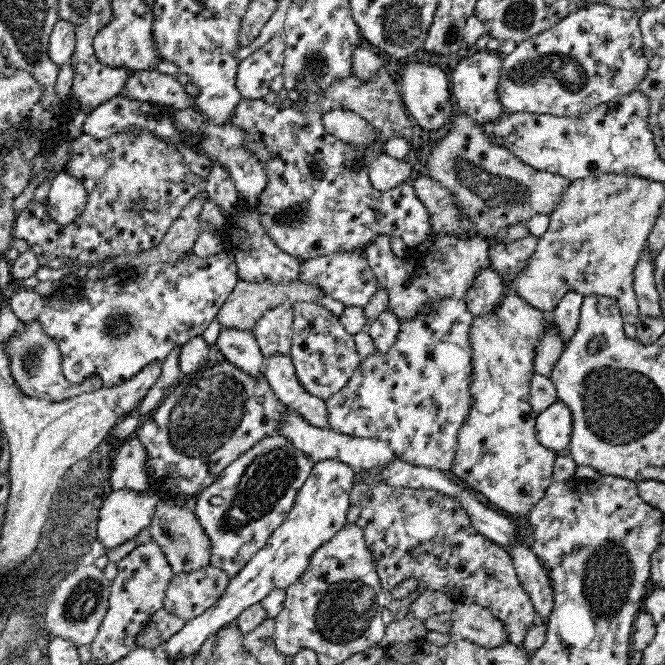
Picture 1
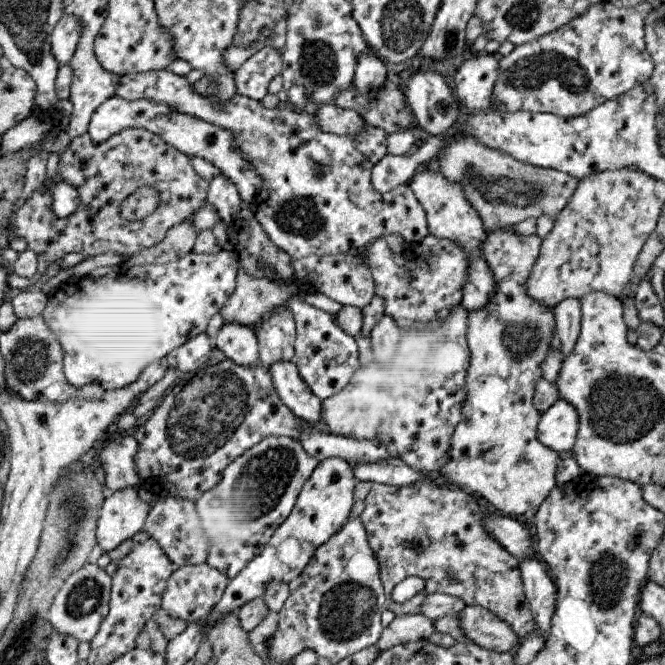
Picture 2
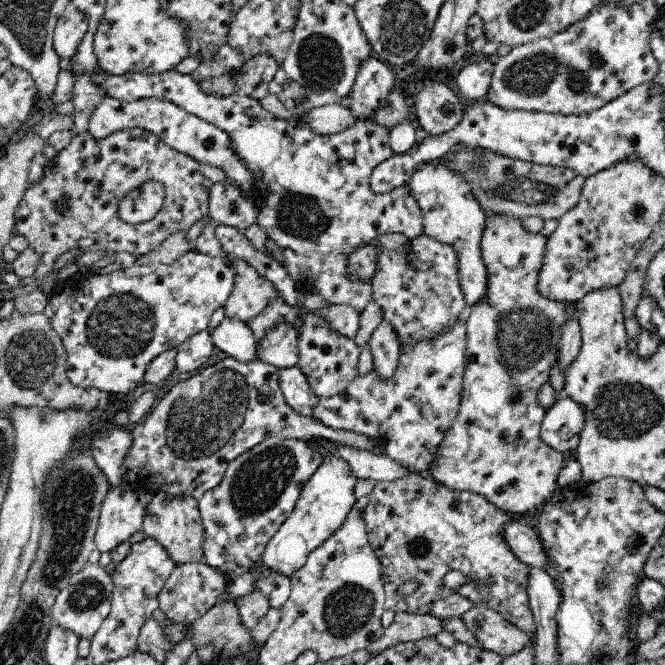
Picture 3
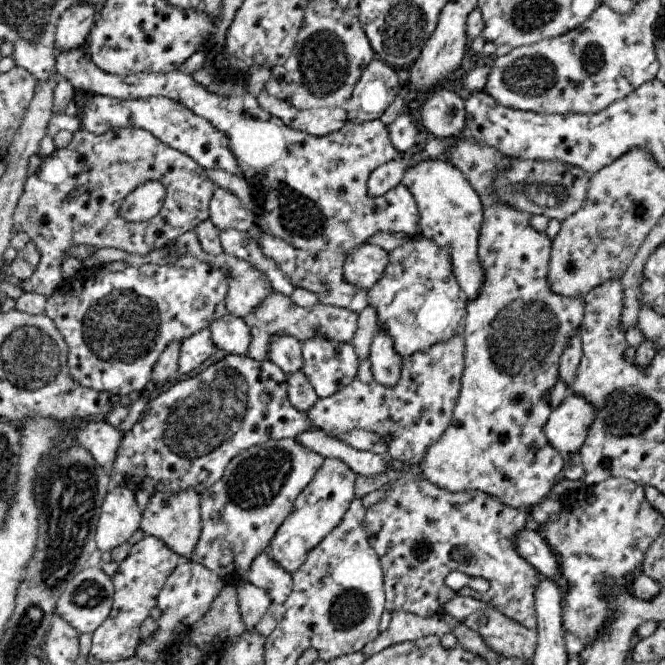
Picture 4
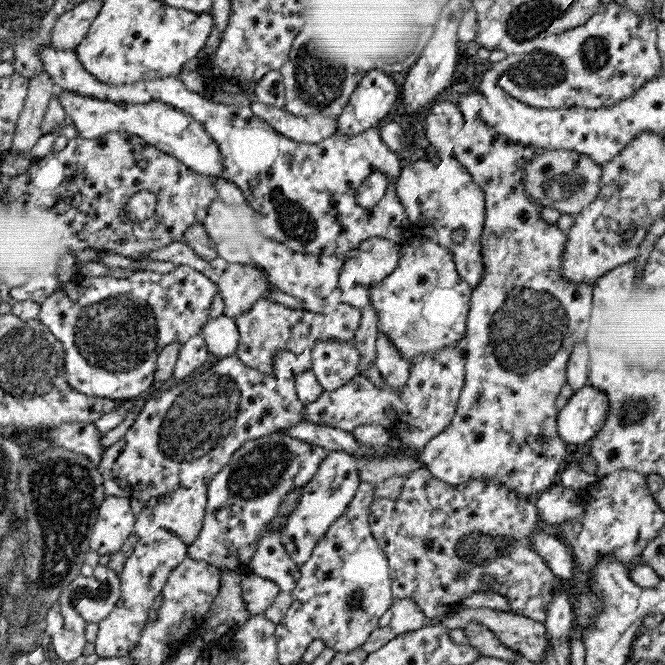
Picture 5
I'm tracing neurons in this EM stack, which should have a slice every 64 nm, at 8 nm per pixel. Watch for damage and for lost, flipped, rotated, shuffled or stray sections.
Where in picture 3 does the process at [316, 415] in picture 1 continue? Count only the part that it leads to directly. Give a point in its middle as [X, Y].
[296, 393]

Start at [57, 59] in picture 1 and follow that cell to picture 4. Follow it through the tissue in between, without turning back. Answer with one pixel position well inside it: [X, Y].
[71, 29]

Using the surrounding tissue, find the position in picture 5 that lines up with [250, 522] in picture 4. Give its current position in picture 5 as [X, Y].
[255, 516]

